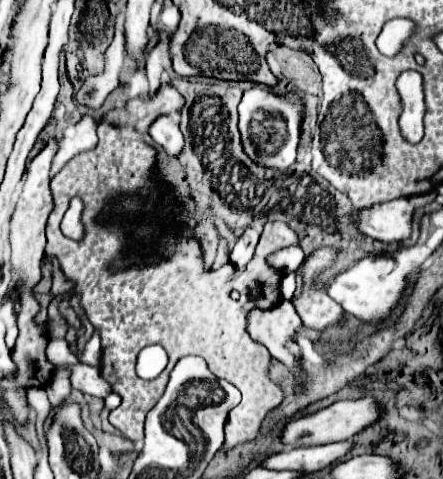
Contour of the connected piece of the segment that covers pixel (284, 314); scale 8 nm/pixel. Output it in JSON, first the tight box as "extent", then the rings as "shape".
{"extent":[249,301,309,393],"shape":[[[281,301],[269,311],[251,311],[249,333],[263,343],[271,355],[293,373],[295,393],[301,393],[309,375],[301,367],[301,355],[293,353],[287,343],[295,343],[295,333],[301,329],[301,317],[291,301]]]}

